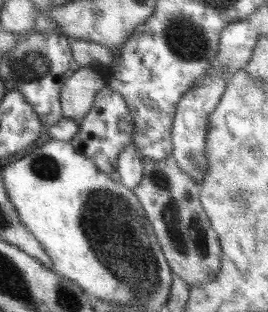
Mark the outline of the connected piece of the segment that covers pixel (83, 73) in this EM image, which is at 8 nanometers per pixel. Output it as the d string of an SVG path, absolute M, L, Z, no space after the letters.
M90 67L78 68L61 89L61 112L66 119L79 119L86 115L94 103L96 94L107 81L98 70Z

